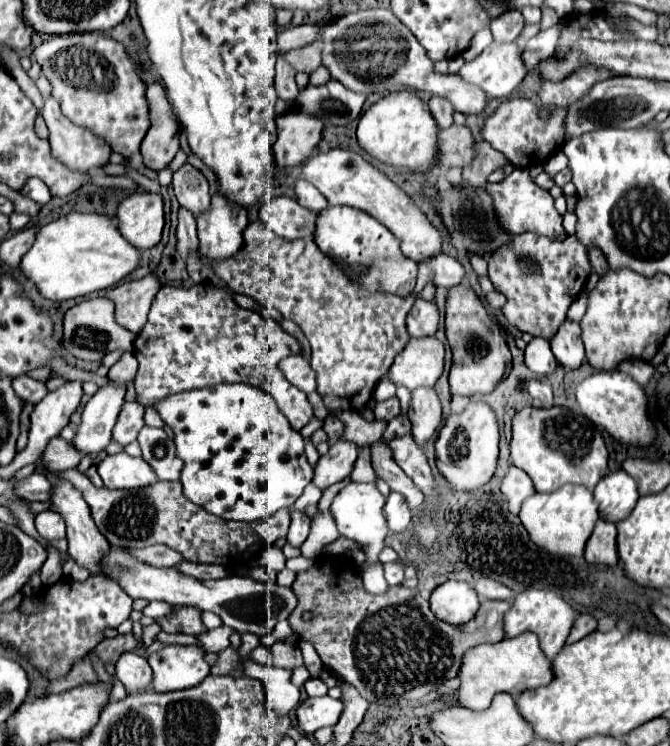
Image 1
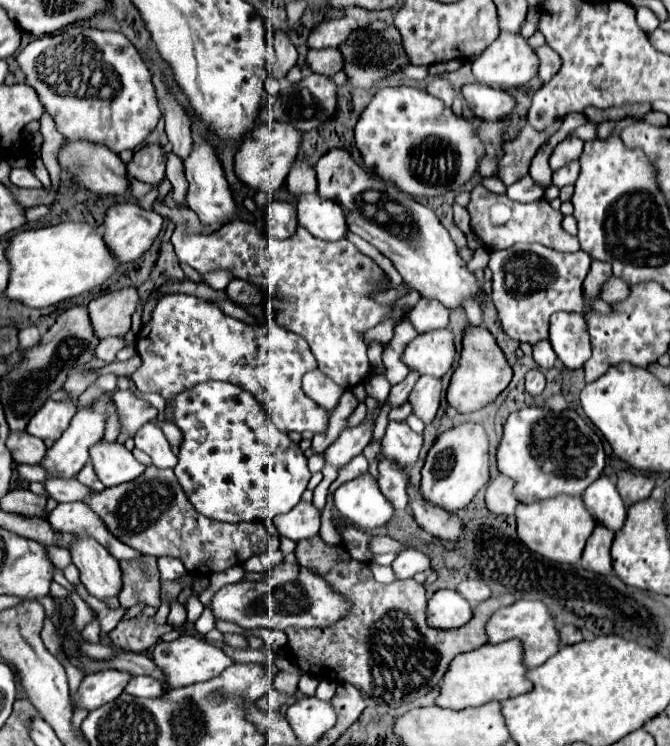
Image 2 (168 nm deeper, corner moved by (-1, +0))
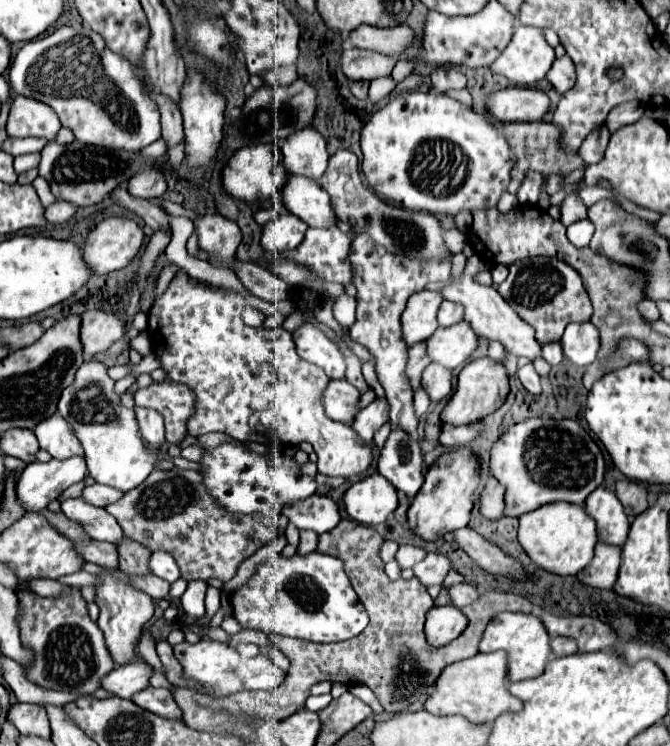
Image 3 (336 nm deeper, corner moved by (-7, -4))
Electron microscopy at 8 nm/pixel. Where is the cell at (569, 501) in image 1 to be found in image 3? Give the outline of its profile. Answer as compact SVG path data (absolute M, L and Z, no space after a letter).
M548 503L530 513L520 515L518 541L528 553L528 557L540 567L558 575L576 575L592 561L598 537L596 537L596 525L586 515L582 505Z

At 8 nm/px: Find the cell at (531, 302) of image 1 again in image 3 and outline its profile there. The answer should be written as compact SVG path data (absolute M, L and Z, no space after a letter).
M524 257L514 261L504 283L498 285L498 293L510 307L536 331L540 345L560 341L564 329L572 321L590 321L592 303L584 289L580 273L558 257Z

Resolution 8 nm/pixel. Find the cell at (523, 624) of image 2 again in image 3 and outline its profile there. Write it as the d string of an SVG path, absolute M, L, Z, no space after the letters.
M498 613L486 627L482 641L480 641L480 651L490 653L504 649L508 651L508 669L510 669L510 681L522 681L522 679L532 679L544 673L550 657L552 657L552 647L550 647L550 635L544 627L544 623L534 617L532 613Z

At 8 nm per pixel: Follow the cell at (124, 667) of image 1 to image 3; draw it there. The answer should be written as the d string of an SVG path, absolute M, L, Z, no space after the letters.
M146 687L138 693L132 695L132 701L142 707L148 709L152 713L158 713L162 717L182 717L182 713L178 713L178 705L172 699L172 693L168 689L156 689L156 687Z

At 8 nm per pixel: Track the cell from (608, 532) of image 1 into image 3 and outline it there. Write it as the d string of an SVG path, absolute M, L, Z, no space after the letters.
M596 543L594 559L576 577L596 589L612 589L620 567L620 547L608 543Z

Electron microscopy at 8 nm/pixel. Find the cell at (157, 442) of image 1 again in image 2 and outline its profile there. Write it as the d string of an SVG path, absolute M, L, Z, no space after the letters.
M150 421L150 423L144 423L136 435L134 435L134 441L136 441L136 447L142 449L144 453L148 453L152 457L152 463L160 469L166 469L166 467L176 467L178 463L178 457L172 453L170 449L170 443L166 441L162 429Z

